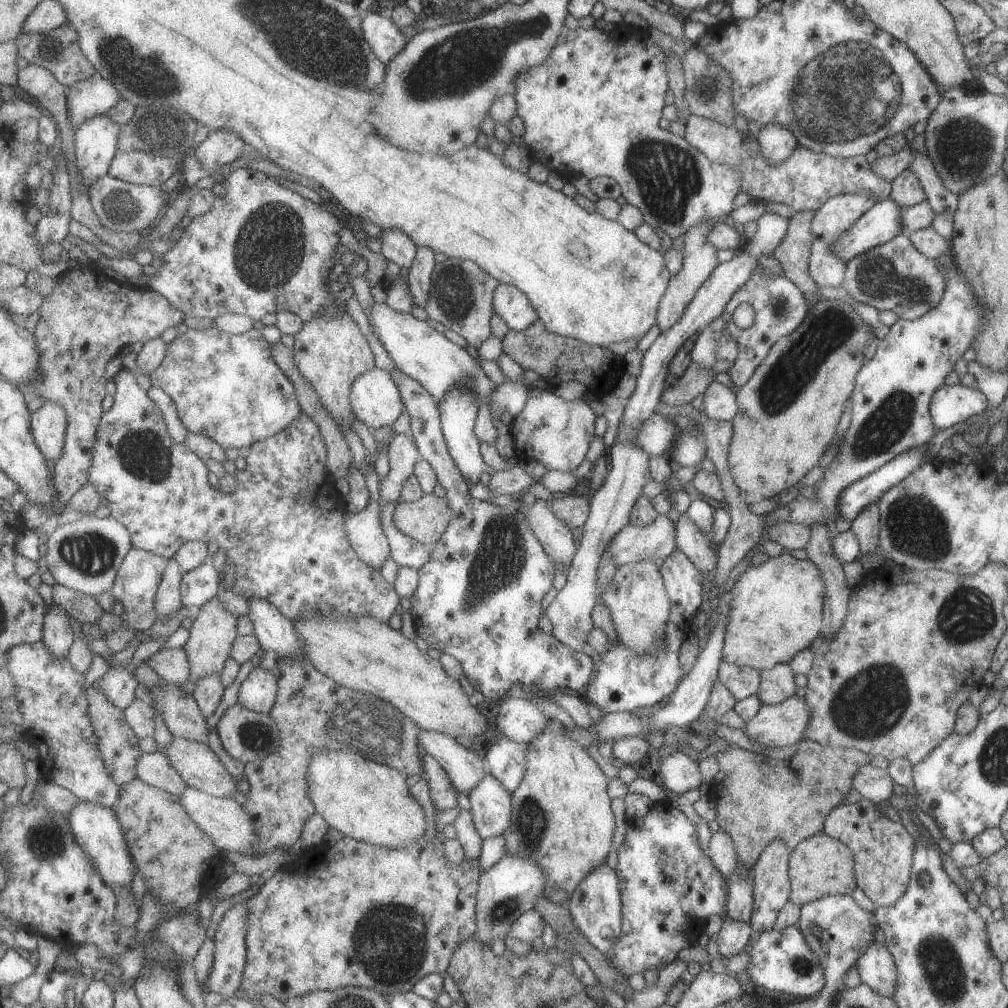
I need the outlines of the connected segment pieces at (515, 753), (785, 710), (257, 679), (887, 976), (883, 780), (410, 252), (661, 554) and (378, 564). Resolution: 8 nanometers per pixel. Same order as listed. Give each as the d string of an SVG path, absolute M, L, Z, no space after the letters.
M500 737L485 752L489 772L511 792L521 786L527 770L528 744Z
M793 694L774 705L761 705L759 710L749 719L744 721L742 732L751 743L757 742L761 746L789 746L803 740L803 729L807 726L808 708L806 700Z
M257 666L241 683L237 702L249 710L269 715L278 699L279 685L274 672Z
M873 941L868 949L856 960L861 983L865 983L869 989L879 996L891 999L896 989L897 975L892 954L889 954L884 943Z
M869 763L859 768L853 775L852 787L863 799L875 805L887 801L896 788L889 771L873 767Z
M383 229L381 252L400 267L410 270L418 244L401 229Z
M657 515L651 524L636 527L627 523L612 536L603 555L611 555L616 566L664 559L678 550L676 528L666 515Z
M370 494L370 497L367 508L356 513L346 512L344 525L358 555L379 570L392 556L392 548L382 525L385 510L382 510L380 500L375 500L375 494Z

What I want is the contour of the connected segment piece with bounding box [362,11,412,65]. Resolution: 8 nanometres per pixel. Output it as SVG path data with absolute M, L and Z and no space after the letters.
M368 11L365 14L362 29L365 40L386 65L403 51L412 36L400 28L392 17L385 18L377 12Z

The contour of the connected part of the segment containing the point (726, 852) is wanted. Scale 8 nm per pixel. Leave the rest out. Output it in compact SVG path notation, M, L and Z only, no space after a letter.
M721 831L713 833L707 844L706 852L712 865L722 876L732 876L738 863L733 841L728 834Z

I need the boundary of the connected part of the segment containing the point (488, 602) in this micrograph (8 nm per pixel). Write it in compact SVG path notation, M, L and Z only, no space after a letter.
M396 368L391 372L403 395L406 410L411 416L411 434L416 440L423 459L431 464L437 482L446 490L454 519L445 535L432 547L432 559L420 569L420 585L411 596L409 610L417 634L431 648L454 656L461 662L467 679L474 690L481 691L486 698L501 702L513 684L520 683L525 689L535 693L548 694L564 690L578 694L593 671L591 657L579 651L572 651L553 635L545 634L537 628L535 618L541 616L541 600L549 592L555 578L555 566L547 558L543 544L539 542L531 528L527 515L518 503L498 506L487 501L471 498L471 484L463 476L461 469L451 456L442 427L442 411L439 401L418 380Z

